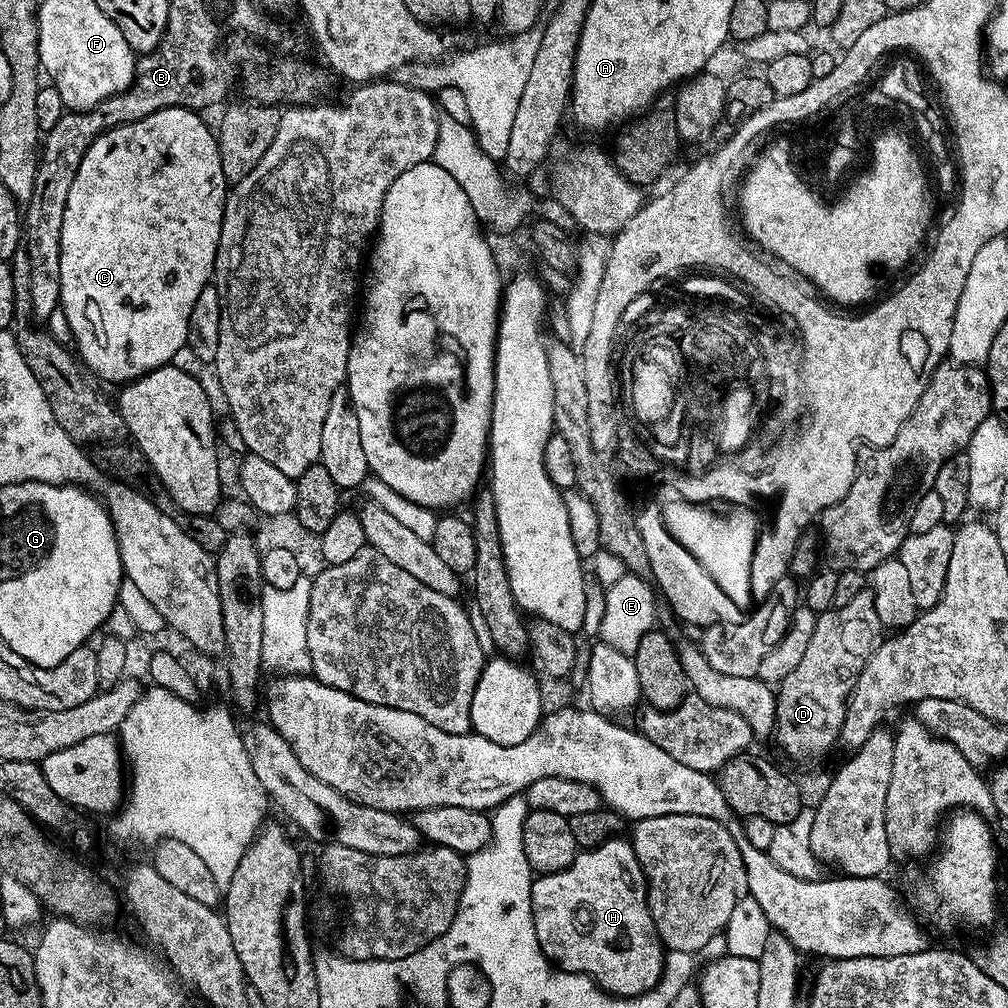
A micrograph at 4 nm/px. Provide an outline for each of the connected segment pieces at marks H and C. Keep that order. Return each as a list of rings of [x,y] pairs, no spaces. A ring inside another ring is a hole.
[[[631,839],[607,840],[606,843],[599,844],[597,848],[577,851],[574,862],[570,866],[566,866],[566,870],[537,875],[532,882],[530,911],[540,948],[557,968],[563,968],[565,972],[581,972],[583,976],[590,976],[604,991],[611,992],[614,996],[641,996],[660,983],[660,976],[664,972],[666,949],[660,935],[656,933],[656,923],[648,909],[648,881],[644,879],[644,871],[632,849]]]
[[[163,108],[138,122],[117,124],[92,143],[90,150],[86,150],[82,158],[82,166],[78,166],[78,174],[74,174],[74,182],[70,185],[70,198],[66,198],[66,218],[62,218],[58,308],[61,313],[64,311],[64,320],[76,339],[75,351],[83,367],[104,380],[137,380],[156,368],[173,363],[177,359],[175,356],[180,351],[185,351],[188,343],[188,323],[192,320],[194,302],[198,302],[198,294],[202,294],[202,290],[209,287],[216,271],[218,238],[222,234],[224,203],[228,201],[230,185],[222,170],[217,133],[213,129],[211,132],[207,122],[200,116],[203,115],[191,108]]]

